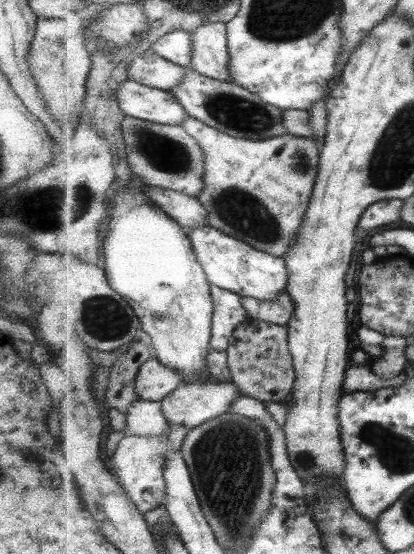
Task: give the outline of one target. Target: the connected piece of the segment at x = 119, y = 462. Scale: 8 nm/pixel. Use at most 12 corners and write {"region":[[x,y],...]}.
{"region":[[191,428],[168,438],[126,435],[112,468],[139,510],[167,507],[167,456]]}

